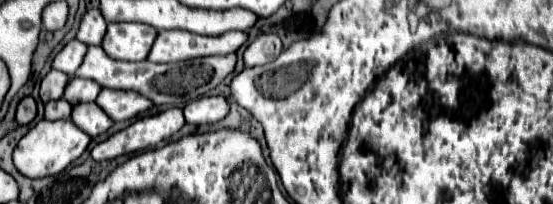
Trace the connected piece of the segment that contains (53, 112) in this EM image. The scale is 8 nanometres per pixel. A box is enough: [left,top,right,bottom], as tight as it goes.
[45,99,71,121]

